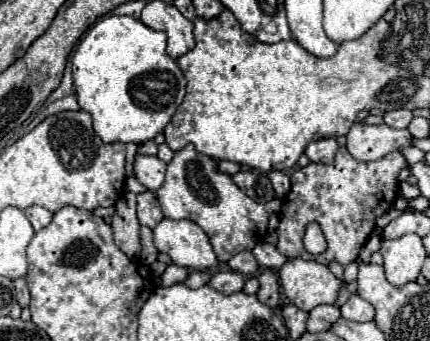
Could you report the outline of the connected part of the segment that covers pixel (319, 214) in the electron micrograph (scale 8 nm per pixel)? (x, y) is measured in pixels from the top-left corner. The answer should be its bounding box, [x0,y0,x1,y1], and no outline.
[276,147,408,265]

